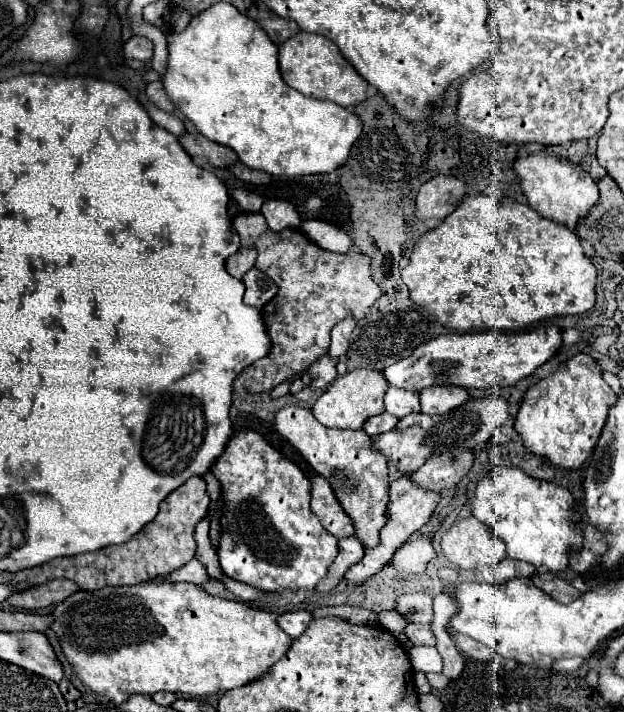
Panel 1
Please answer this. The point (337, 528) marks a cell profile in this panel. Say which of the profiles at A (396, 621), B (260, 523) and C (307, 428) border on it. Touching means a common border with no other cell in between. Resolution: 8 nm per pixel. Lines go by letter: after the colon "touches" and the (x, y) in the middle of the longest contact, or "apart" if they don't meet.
A: apart
B: touches (316, 515)
C: touches (339, 502)

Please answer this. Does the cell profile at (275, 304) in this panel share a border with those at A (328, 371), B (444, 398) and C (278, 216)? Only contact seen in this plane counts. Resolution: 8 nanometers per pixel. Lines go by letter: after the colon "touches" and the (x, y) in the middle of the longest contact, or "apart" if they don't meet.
A: touches (315, 361)
B: apart
C: touches (271, 228)

